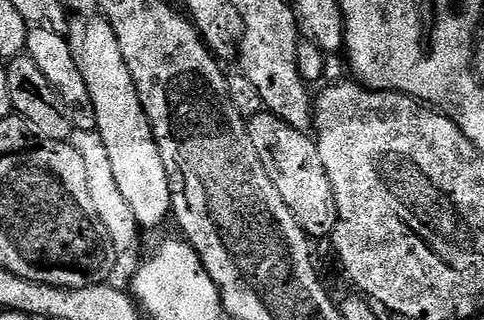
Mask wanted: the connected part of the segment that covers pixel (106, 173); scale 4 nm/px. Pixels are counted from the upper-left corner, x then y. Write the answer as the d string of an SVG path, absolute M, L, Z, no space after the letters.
M95 128L84 132L72 131L69 141L81 154L81 162L85 162L85 178L89 178L89 199L93 201L93 207L97 209L97 215L109 230L109 242L113 242L115 251L115 267L109 277L110 283L116 288L126 289L135 277L135 270L141 263L139 256L139 232L141 225L133 214L133 206L125 202L125 194L117 186L117 178L113 175L113 165L109 162L109 150L105 150L105 142L101 134Z

